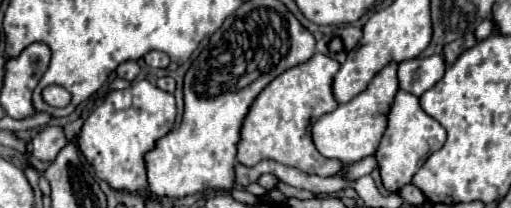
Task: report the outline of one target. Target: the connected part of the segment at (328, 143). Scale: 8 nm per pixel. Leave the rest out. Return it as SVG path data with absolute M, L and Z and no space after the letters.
M397 62L387 64L367 86L365 92L357 94L353 100L339 104L333 112L321 116L313 124L313 142L317 150L327 156L327 158L337 158L343 164L351 164L355 160L361 160L363 156L375 154L381 136L387 128L387 114L391 110L393 98L399 90L399 80L397 80Z

